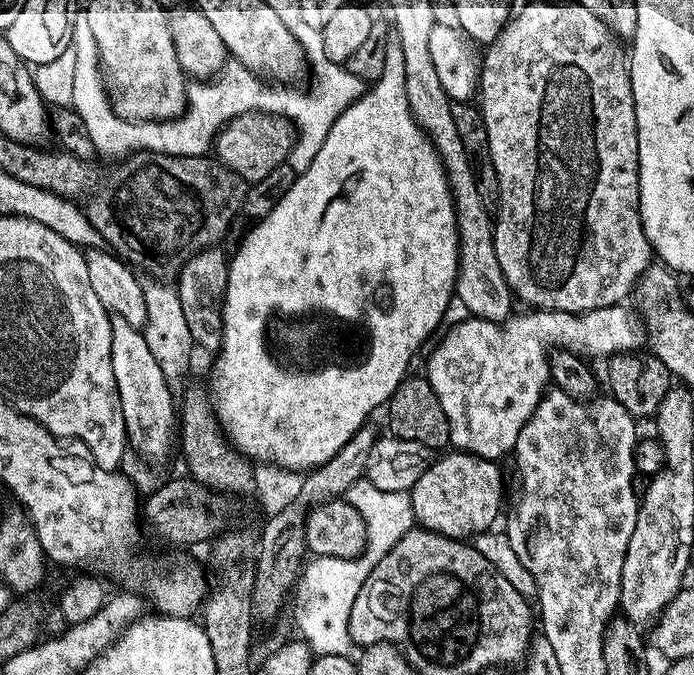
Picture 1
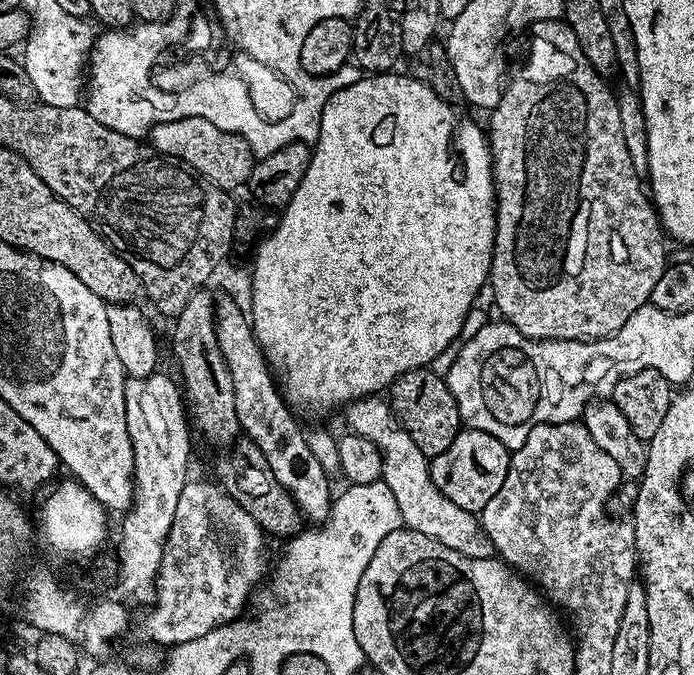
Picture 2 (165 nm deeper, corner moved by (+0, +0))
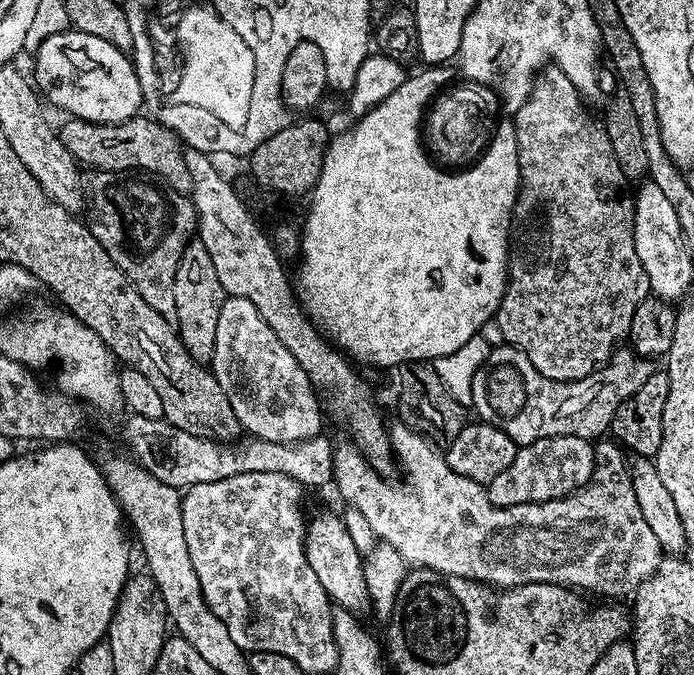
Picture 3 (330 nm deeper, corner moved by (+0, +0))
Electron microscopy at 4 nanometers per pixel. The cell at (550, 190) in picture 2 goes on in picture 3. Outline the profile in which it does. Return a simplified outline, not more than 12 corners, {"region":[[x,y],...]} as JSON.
{"region":[[555,66],[514,115],[500,340],[581,380],[648,279],[608,136]]}

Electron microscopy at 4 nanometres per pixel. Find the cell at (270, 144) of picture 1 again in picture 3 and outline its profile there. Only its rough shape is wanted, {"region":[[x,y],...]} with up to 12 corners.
{"region":[[145,114],[120,124],[66,120],[81,165],[141,173],[185,191],[179,136]]}

